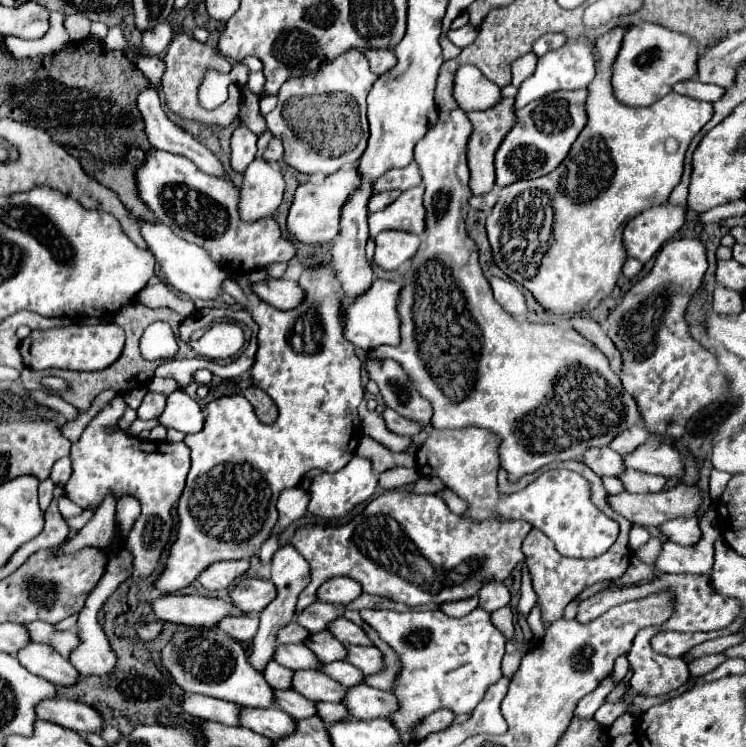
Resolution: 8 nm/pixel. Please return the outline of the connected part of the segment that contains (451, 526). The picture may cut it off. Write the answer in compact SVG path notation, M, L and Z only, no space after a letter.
M411 489L405 491L385 491L361 511L361 515L353 517L345 525L303 525L297 529L291 543L303 553L303 557L311 565L311 583L301 591L297 601L297 613L307 605L317 601L315 591L321 583L331 577L351 577L363 585L363 591L369 595L387 597L397 603L405 603L409 607L419 607L423 603L447 603L465 597L477 595L479 585L487 579L505 579L517 563L525 559L521 553L521 543L531 531L527 521L507 521L499 523L493 519L487 521L471 521L461 515L455 515L447 503L439 495L419 495Z

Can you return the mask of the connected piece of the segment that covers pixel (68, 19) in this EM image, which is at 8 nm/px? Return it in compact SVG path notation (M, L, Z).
M83 13L65 15L65 29L72 41L79 42L90 34L91 21Z

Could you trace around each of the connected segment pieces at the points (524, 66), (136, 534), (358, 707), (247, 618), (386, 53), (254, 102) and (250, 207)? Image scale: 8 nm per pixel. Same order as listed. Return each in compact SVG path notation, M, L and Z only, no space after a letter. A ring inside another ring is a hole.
M527 53L527 55L519 57L519 59L513 63L513 67L511 67L511 71L513 71L513 81L511 81L511 85L513 85L513 87L519 87L527 77L533 75L535 65L537 65L537 55L535 55L535 53Z
M117 395L111 405L105 405L105 409L91 419L79 441L73 443L73 475L65 483L65 497L77 503L81 509L99 507L109 489L115 497L121 497L123 493L137 497L141 501L143 511L125 545L135 555L137 573L145 577L155 569L165 545L169 543L173 529L171 509L177 503L179 493L183 491L185 477L191 465L191 449L185 443L153 443L129 437L124 431L117 429L117 423L123 417L125 409L127 403L123 401L123 395ZM107 429L115 431L107 433Z
M365 683L353 685L345 689L343 705L347 713L355 719L375 719L375 717L387 717L397 709L395 695L389 691L373 689Z
M231 613L227 617L223 617L217 623L217 629L221 629L223 633L227 633L229 637L237 639L237 641L251 641L257 633L257 615L243 615L243 613Z
M363 49L363 55L369 59L369 65L377 75L383 75L395 65L395 55L391 49Z
M243 87L243 105L241 105L241 113L239 113L241 123L253 131L257 137L261 137L267 131L267 125L259 113L259 97L251 95L245 87Z
M255 159L245 175L239 195L239 215L243 221L267 219L283 201L285 181L277 167L263 159Z

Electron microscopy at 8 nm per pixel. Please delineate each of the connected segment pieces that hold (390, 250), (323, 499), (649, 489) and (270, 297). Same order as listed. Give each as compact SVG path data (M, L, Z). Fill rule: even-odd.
M381 231L375 243L375 263L385 271L395 271L417 253L421 239L407 231Z
M353 455L353 459L337 473L323 473L313 479L313 485L309 489L311 501L307 505L307 513L323 517L323 519L333 519L333 517L343 517L349 513L355 505L367 501L373 497L377 489L377 477L373 475L371 461L359 455Z
M625 469L619 475L625 491L631 493L657 493L663 489L665 485L665 477L657 477L657 475L649 475L643 471L635 471L635 469Z
M265 279L259 283L251 283L249 285L251 293L257 295L261 301L273 305L275 309L293 309L295 305L299 305L299 301L303 301L303 291L299 289L299 285L295 281L287 281L287 279Z

